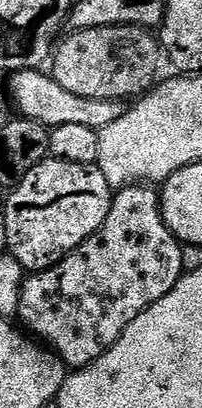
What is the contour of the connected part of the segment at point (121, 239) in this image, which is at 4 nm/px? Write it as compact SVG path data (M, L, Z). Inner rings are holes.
M144 182L127 185L113 195L110 214L106 214L106 222L97 235L86 238L82 246L62 257L53 268L25 275L16 316L19 323L55 352L69 369L85 368L118 342L124 328L130 326L138 314L174 290L186 271L183 251L180 241L162 218L159 191Z

